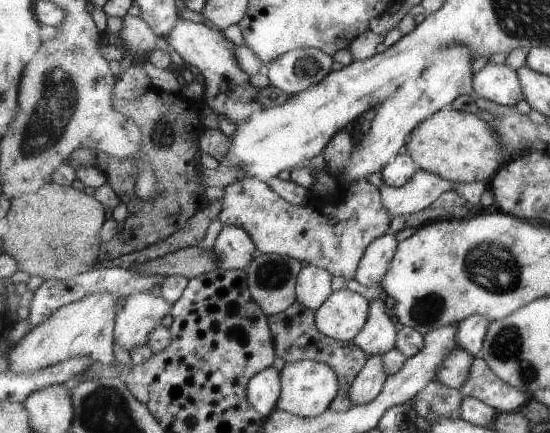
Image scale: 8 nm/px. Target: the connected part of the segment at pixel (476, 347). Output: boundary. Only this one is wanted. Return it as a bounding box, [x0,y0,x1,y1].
[457,314,492,357]

